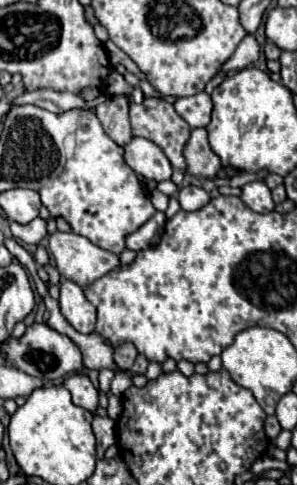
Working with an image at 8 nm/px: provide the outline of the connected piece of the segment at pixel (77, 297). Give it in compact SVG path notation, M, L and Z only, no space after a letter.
M74 281L60 283L60 311L64 319L78 331L78 333L92 333L96 327L96 307L84 297L82 287Z

